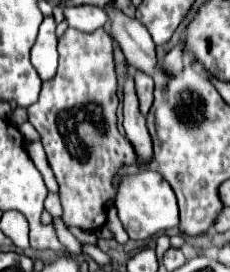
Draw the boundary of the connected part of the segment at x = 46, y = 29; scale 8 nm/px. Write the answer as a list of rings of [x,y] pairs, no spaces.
[[[44,17],[37,41],[31,49],[31,63],[37,69],[43,81],[51,79],[57,69],[57,37],[55,37],[55,19]]]

